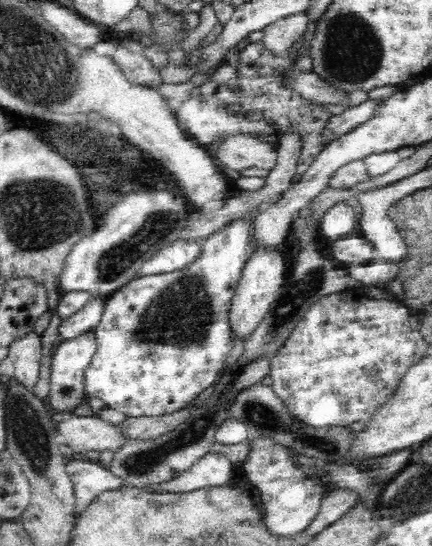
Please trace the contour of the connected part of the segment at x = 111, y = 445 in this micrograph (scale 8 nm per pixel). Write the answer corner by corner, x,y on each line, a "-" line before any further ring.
70,414
57,424
56,428
61,442
70,446
73,452
118,452
128,441
118,426
113,426
96,416

